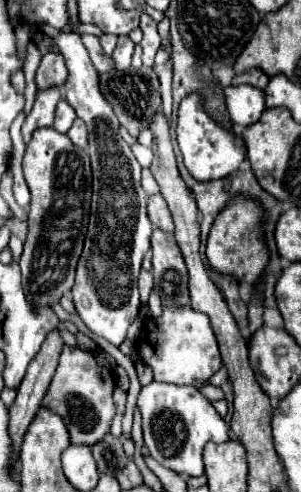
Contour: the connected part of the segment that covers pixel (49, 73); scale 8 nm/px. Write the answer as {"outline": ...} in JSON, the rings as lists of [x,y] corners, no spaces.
{"outline":[[[50,52],[42,56],[42,62],[36,72],[36,84],[38,88],[52,88],[52,86],[64,86],[68,78],[68,68],[64,62],[64,56],[60,52]]]}

